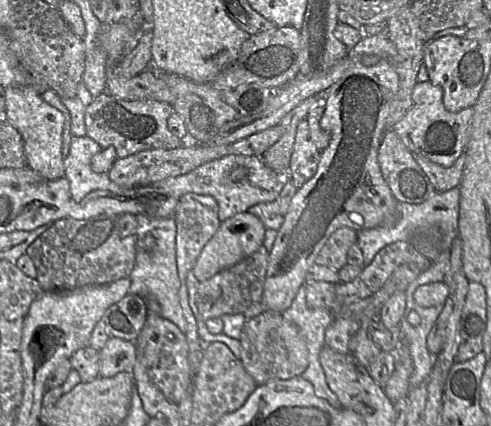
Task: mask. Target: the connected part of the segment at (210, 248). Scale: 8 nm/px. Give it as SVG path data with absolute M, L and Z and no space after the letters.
M247 211L237 213L226 219L220 224L216 233L203 247L199 257L197 258L193 267L195 277L200 282L205 281L223 269L242 261L263 244L265 231L266 226L260 218Z

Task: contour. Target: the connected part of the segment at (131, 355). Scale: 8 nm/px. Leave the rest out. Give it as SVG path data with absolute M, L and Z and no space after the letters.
M109 337L99 351L99 374L109 378L120 372L132 372L137 360L135 342L117 337Z

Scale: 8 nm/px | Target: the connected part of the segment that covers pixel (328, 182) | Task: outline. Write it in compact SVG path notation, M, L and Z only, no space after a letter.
M385 26L384 30L363 36L355 46L349 49L349 56L367 54L376 55L380 57L380 60L373 66L355 65L348 69L334 85L320 93L324 104L320 126L328 133L329 142L320 154L314 176L298 187L292 197L288 211L283 215L283 223L277 230L277 237L269 251L263 291L263 305L267 311L282 313L292 305L298 291L306 282L309 268L315 264L318 253L337 229L349 227L360 231L392 225L397 220L398 201L385 181L378 162L378 150L387 129L387 119L400 83L394 62L397 54L396 43L388 35Z

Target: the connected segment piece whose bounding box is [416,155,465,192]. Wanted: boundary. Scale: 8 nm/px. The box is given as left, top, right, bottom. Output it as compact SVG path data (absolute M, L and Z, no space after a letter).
M464 155L449 167L436 164L424 156L416 159L436 192L444 192L459 186L464 170Z

